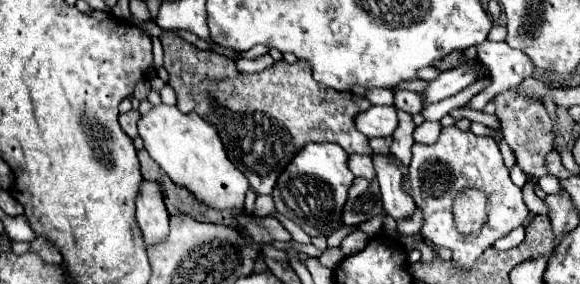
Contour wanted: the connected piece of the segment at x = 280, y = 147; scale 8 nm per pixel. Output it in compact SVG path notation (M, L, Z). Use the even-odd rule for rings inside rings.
M163 34L161 44L169 84L177 92L177 108L193 110L217 128L229 160L247 176L257 194L271 194L279 174L309 142L335 142L347 154L373 154L369 138L355 128L355 116L371 102L321 86L309 74L305 60L295 64L281 60L259 74L247 74L235 68L235 60L199 50L177 34Z

